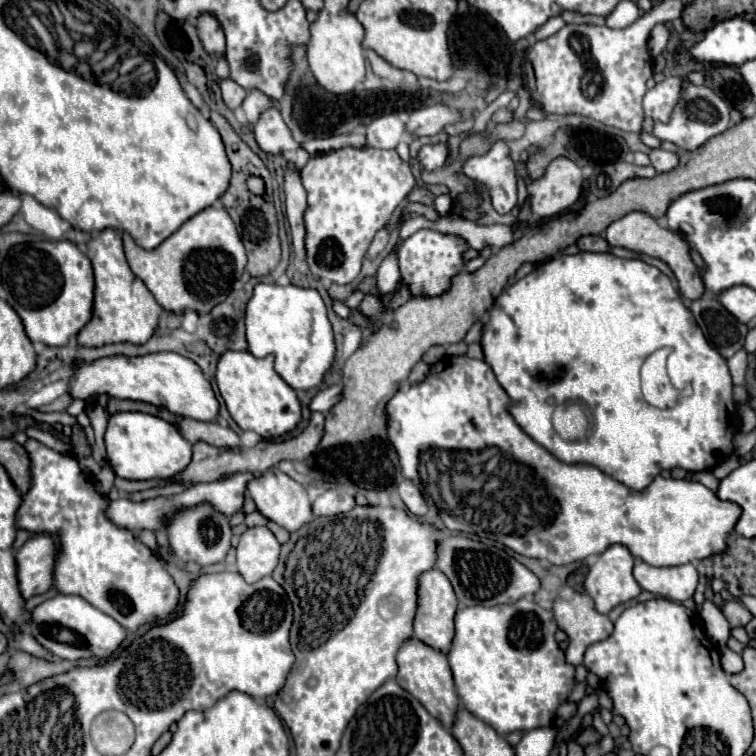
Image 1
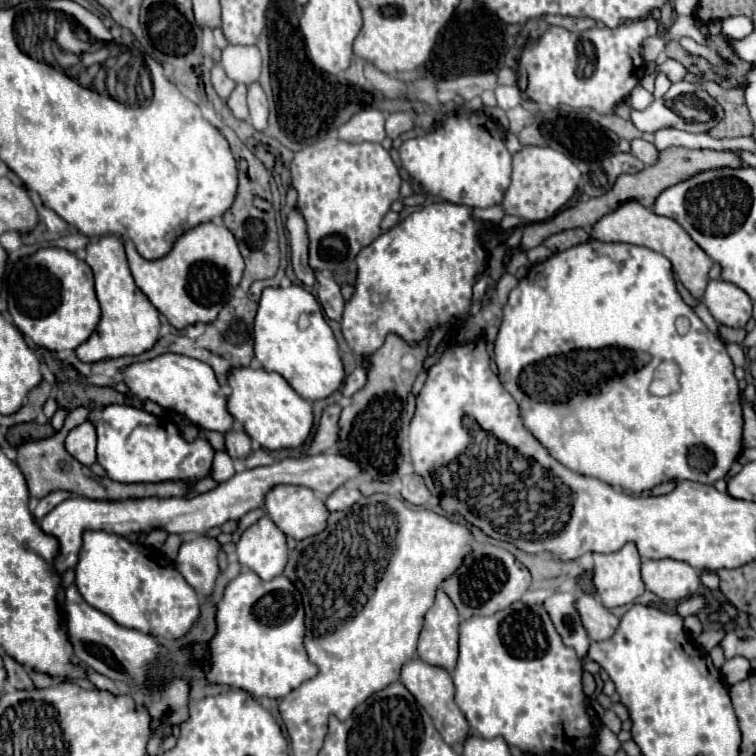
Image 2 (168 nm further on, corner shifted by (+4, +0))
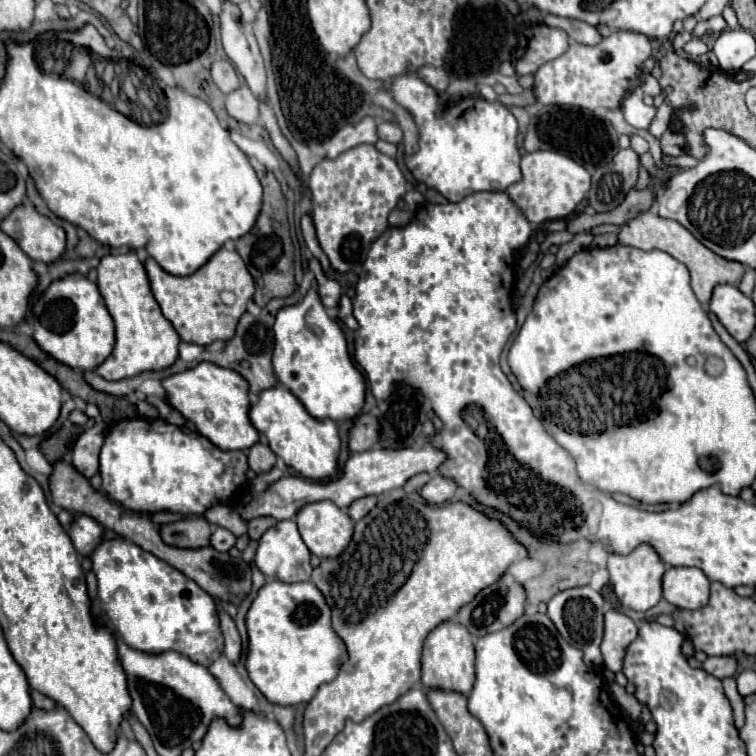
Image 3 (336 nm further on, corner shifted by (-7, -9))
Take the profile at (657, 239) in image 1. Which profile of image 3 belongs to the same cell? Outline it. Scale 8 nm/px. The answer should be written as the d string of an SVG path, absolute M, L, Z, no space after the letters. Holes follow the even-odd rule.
M645 211L645 213L637 215L635 219L627 221L625 225L621 225L617 239L621 245L637 247L641 251L659 249L659 251L669 253L677 261L681 261L691 273L691 289L693 289L693 293L701 305L709 305L711 293L717 285L737 285L741 281L743 271L745 271L745 267L741 263L731 263L731 261L715 255L711 249L703 247L703 243L699 243L683 225L679 225L671 219L663 219L653 211Z

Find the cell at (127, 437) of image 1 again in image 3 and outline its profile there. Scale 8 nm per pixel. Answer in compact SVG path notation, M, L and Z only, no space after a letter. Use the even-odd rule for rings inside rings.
M161 419L119 421L101 449L103 491L133 511L173 511L201 515L205 509L223 503L245 483L247 457L241 451L221 451L209 439L183 433Z

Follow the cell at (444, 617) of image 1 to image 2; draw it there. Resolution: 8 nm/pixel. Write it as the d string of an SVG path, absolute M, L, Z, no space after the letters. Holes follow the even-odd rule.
M438 590L434 606L424 616L416 656L422 662L452 672L458 658L458 624L458 610L444 590Z

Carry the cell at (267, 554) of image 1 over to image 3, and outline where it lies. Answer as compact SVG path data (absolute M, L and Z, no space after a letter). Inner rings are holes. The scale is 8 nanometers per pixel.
M293 519L279 521L275 527L267 529L265 535L259 539L259 547L255 553L255 565L267 579L277 579L283 583L297 583L297 581L309 581L311 565L309 565L309 549L305 547L297 525Z

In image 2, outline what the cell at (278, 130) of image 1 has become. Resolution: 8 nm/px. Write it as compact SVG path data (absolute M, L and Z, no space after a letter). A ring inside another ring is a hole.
M258 82L248 84L248 108L250 108L250 122L256 130L264 130L268 124L268 100Z

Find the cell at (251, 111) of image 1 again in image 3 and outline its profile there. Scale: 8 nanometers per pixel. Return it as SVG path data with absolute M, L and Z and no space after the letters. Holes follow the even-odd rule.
M241 85L231 95L227 95L227 111L233 119L241 123L257 123L259 119L259 101L251 91L247 91L247 85Z

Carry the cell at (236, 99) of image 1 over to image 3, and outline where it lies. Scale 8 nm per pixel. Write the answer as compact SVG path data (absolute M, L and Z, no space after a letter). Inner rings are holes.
M215 61L211 65L211 77L213 77L215 85L225 95L229 95L231 91L235 91L239 87L239 77L237 77L237 73L229 61Z

